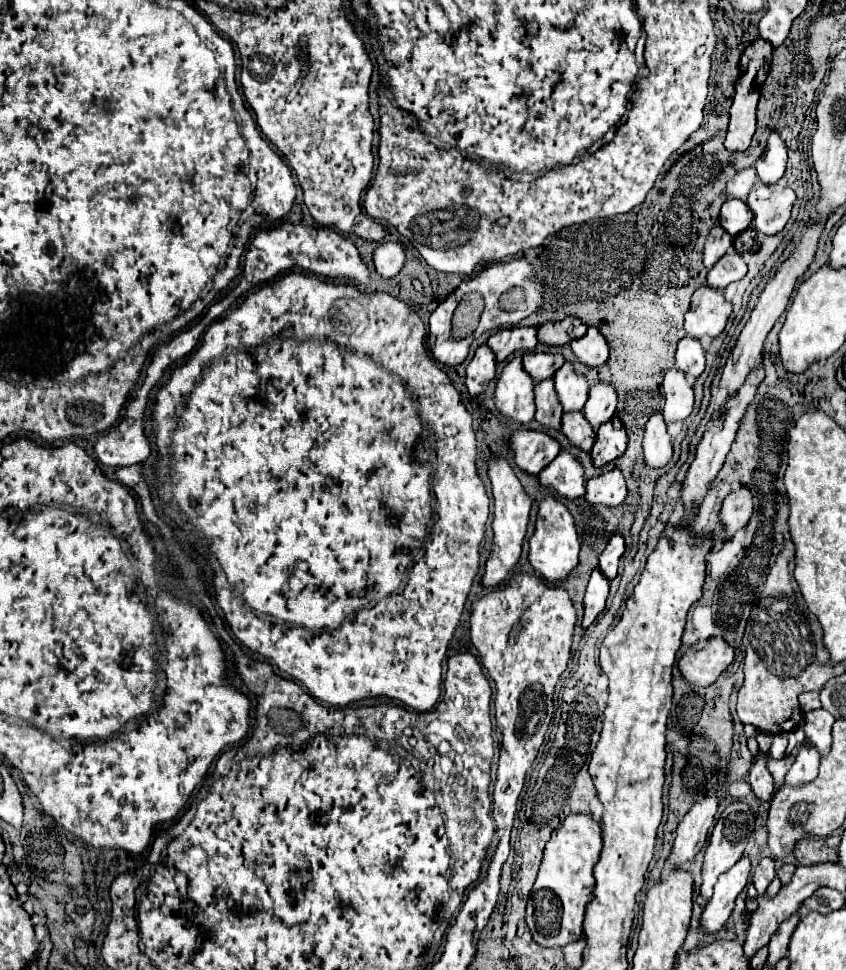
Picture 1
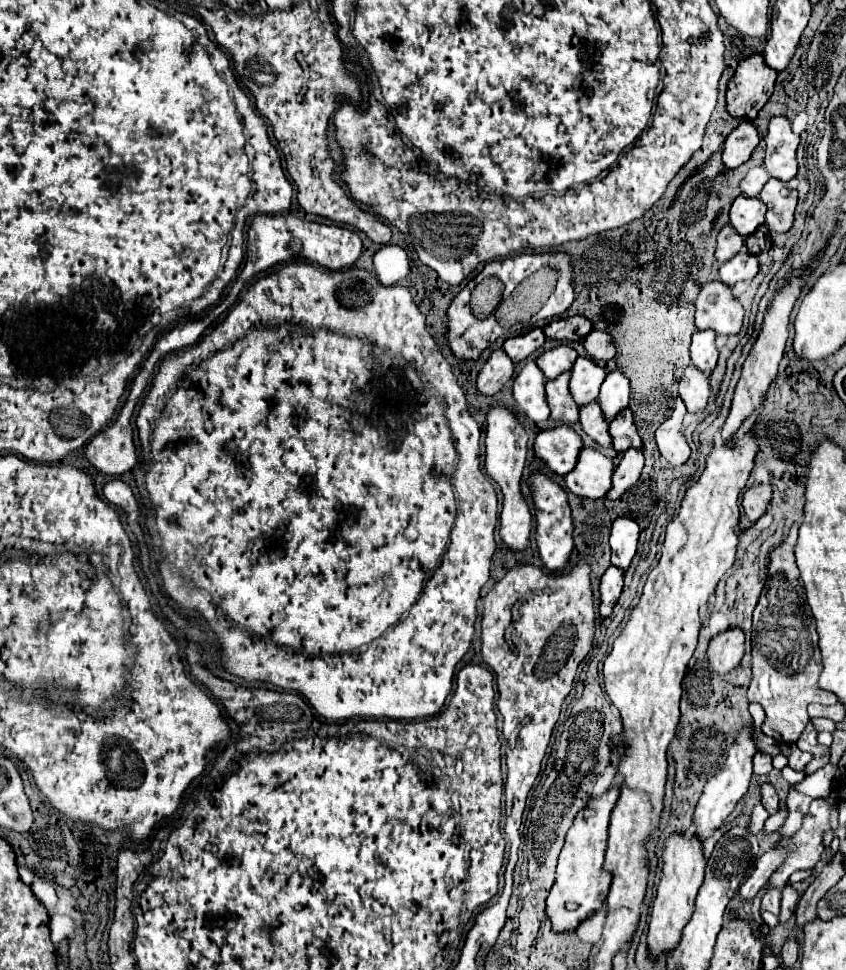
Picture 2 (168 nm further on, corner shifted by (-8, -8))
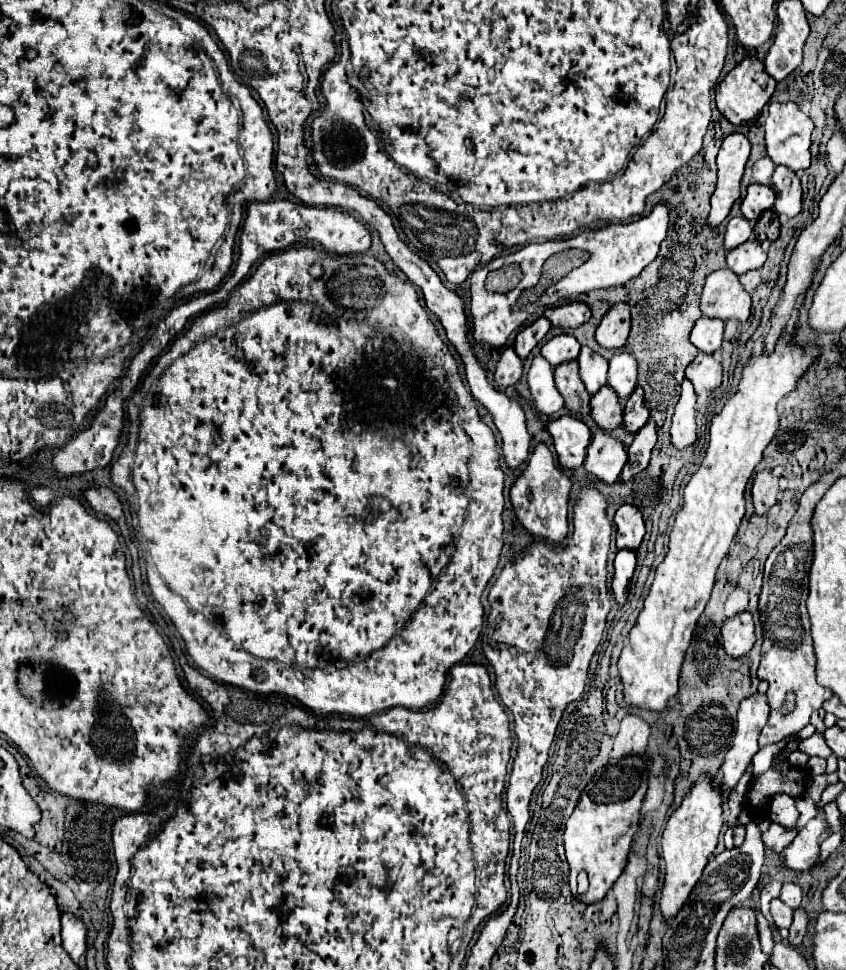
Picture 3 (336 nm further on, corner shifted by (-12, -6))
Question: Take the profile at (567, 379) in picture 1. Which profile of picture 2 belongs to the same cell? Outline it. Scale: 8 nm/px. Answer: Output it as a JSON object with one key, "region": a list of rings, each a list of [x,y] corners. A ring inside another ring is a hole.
{"region":[[[578,357],[572,367],[572,379],[570,379],[570,393],[574,401],[580,407],[596,401],[604,379],[606,379],[606,371],[596,361],[588,357]]]}

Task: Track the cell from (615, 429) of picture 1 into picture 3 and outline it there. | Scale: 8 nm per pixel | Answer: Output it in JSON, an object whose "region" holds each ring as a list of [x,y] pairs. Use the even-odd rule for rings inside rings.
{"region":[[[638,387],[626,401],[624,429],[626,429],[626,433],[636,435],[638,429],[642,429],[642,425],[646,425],[646,421],[648,421],[648,409],[644,407],[644,391]]]}

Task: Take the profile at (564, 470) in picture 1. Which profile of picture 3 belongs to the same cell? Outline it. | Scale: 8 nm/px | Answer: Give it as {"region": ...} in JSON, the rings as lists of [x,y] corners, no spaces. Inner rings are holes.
{"region":[[[598,431],[592,437],[592,443],[588,447],[588,455],[584,461],[584,471],[594,475],[606,485],[612,485],[618,481],[622,467],[626,465],[626,449],[620,441],[610,437],[604,431]]]}

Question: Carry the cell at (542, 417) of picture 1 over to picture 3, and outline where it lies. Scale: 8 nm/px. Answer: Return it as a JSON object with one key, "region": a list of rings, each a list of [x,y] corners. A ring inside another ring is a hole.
{"region":[[[568,361],[554,369],[556,389],[564,397],[564,407],[578,415],[588,415],[590,411],[590,395],[586,393],[582,379],[578,377],[578,363]]]}

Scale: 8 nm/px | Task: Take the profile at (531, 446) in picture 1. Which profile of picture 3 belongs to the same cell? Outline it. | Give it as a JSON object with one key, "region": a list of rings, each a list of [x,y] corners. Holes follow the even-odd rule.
{"region":[[[564,415],[548,425],[548,433],[554,441],[560,465],[566,469],[578,469],[584,463],[586,447],[592,439],[590,429],[582,421]]]}

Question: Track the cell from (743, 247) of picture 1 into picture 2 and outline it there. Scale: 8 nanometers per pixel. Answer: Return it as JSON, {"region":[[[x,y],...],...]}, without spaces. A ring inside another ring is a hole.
{"region":[[[760,225],[752,235],[746,237],[746,247],[750,253],[758,255],[762,251],[768,251],[772,247],[772,241],[770,241],[770,233],[768,233],[768,227],[766,225]]]}

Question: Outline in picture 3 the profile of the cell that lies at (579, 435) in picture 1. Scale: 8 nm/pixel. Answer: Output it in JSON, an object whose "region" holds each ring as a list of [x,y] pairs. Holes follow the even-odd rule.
{"region":[[[610,385],[602,387],[596,395],[592,395],[590,415],[594,423],[604,431],[612,431],[622,425],[622,405],[618,397],[614,397],[614,389],[610,389]]]}

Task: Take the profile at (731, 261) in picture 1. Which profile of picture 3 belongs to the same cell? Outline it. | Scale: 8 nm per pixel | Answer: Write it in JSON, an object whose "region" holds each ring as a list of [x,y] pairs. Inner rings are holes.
{"region":[[[750,239],[746,243],[742,243],[740,247],[732,249],[726,257],[728,261],[728,267],[736,273],[736,275],[742,275],[746,271],[754,271],[754,269],[760,269],[766,261],[766,253],[762,251],[760,243]]]}

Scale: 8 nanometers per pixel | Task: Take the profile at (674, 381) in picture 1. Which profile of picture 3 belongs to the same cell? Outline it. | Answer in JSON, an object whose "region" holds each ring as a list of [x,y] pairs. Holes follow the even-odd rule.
{"region":[[[698,353],[696,359],[686,367],[686,379],[694,385],[696,393],[714,391],[722,383],[722,367],[712,355]]]}

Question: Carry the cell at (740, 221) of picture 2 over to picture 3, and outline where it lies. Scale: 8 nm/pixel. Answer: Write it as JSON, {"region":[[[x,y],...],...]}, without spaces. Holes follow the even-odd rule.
{"region":[[[750,185],[748,193],[740,205],[742,215],[750,221],[750,225],[754,225],[760,215],[768,209],[772,209],[774,205],[774,191],[766,185]]]}

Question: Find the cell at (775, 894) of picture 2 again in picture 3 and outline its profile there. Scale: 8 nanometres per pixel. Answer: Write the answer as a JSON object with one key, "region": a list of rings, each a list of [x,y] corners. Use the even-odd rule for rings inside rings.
{"region":[[[780,899],[772,901],[770,913],[772,913],[772,919],[774,919],[776,927],[790,927],[790,923],[792,923],[792,909],[786,907]]]}

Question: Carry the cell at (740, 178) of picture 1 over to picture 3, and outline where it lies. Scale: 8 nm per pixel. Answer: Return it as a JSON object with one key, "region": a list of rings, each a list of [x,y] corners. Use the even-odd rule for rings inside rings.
{"region":[[[768,157],[758,159],[752,167],[752,177],[754,177],[754,183],[758,185],[768,185],[772,173],[774,173],[774,163]]]}

